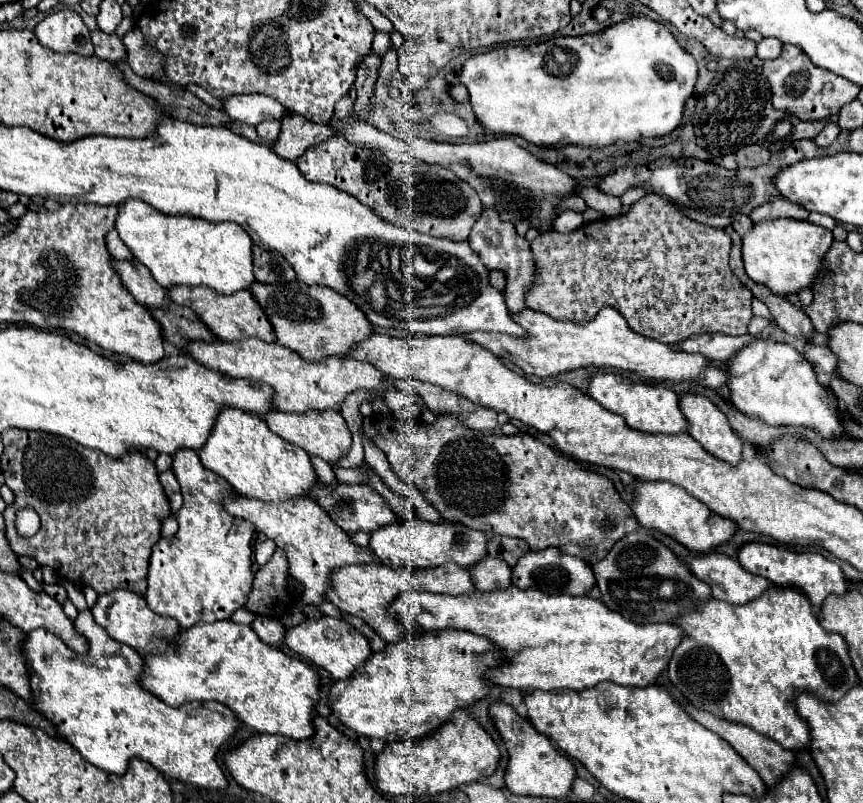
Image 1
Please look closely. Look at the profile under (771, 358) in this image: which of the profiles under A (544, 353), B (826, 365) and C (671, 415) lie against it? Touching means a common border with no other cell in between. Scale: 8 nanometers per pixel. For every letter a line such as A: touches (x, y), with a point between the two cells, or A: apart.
A: touches (727, 376)
B: touches (808, 362)
C: apart

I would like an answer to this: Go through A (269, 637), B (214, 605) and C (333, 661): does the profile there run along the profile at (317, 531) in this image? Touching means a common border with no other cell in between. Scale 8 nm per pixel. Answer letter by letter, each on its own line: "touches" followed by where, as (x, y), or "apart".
A: touches (282, 623)
B: touches (236, 515)
C: touches (296, 624)

